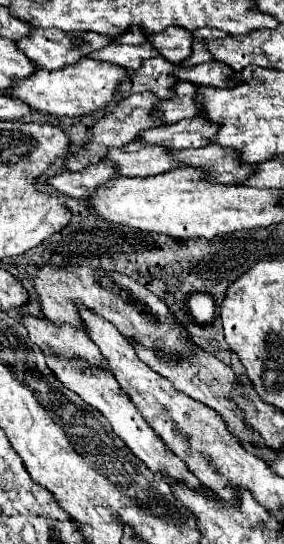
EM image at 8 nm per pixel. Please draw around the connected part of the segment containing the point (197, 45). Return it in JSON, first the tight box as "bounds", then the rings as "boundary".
{"bounds":[182,30,212,68],"boundary":[[[196,30],[196,32],[194,32],[194,52],[192,52],[192,56],[182,64],[182,68],[194,68],[194,66],[198,66],[198,64],[204,64],[204,62],[212,60],[212,56],[208,54],[208,48],[206,48],[206,44],[204,44],[204,40],[202,40],[202,34],[206,34],[206,32],[202,32],[202,30]]]}

